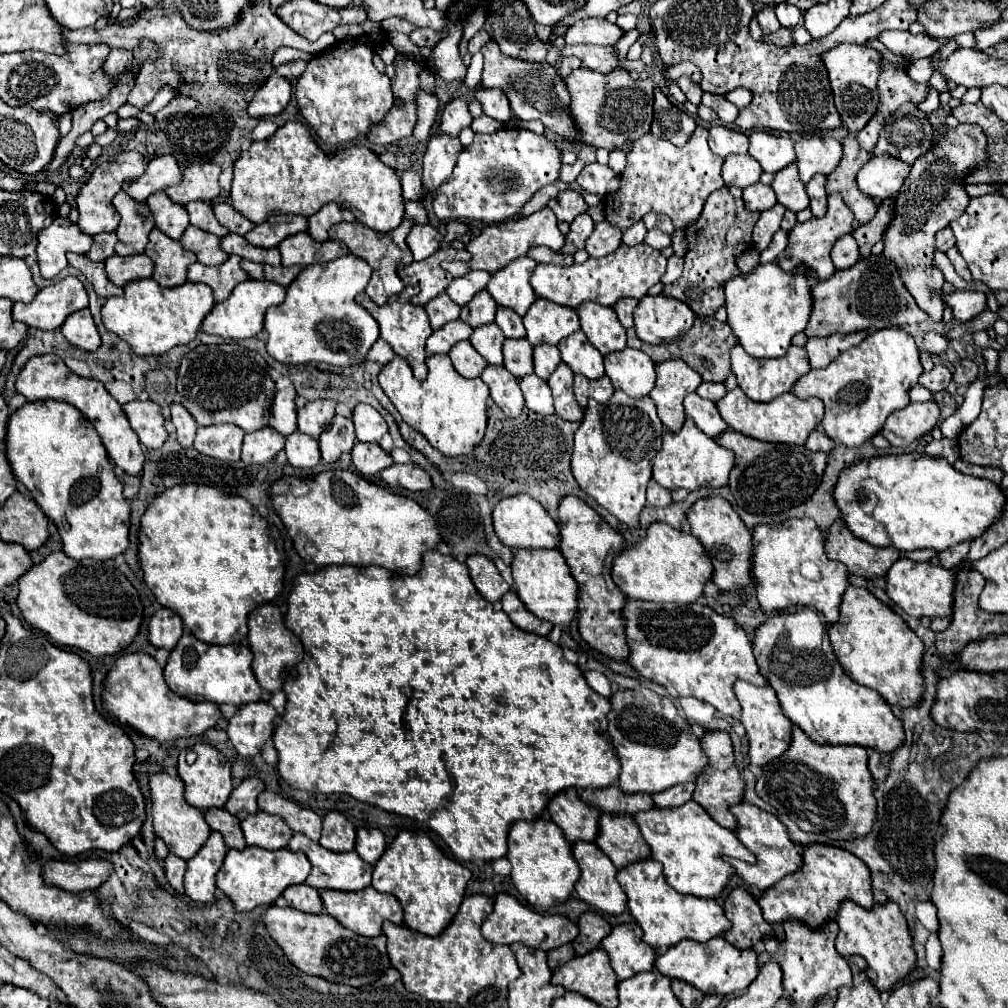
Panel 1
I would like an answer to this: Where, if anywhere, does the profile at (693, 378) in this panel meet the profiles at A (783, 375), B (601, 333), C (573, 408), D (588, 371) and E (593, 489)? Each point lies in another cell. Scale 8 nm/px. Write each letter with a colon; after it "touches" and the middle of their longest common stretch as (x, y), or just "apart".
A: apart
B: apart
C: apart
D: apart
E: touches (657, 412)

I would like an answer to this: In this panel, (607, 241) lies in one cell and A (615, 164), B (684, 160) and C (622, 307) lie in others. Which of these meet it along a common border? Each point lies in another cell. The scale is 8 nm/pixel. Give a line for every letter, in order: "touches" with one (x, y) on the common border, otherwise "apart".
A: apart
B: touches (613, 225)
C: apart

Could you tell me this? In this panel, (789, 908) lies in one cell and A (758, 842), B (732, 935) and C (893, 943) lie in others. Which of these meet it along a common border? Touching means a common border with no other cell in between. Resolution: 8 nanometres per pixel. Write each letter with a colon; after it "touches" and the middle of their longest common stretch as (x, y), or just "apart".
A: touches (788, 874)
B: touches (762, 912)
C: touches (853, 902)

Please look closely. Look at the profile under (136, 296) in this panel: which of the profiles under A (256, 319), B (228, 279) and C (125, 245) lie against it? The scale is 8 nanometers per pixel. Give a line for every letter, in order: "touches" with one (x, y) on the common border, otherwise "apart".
A: touches (207, 315)
B: touches (205, 284)
C: apart

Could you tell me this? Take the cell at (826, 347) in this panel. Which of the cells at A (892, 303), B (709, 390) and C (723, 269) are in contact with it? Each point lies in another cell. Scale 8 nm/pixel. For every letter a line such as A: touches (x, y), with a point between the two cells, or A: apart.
A: touches (840, 333)
B: apart
C: apart

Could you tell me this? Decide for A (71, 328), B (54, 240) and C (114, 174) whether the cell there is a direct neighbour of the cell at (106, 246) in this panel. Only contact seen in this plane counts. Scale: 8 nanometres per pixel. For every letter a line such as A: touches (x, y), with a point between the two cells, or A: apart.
A: apart
B: touches (91, 244)
C: touches (104, 232)

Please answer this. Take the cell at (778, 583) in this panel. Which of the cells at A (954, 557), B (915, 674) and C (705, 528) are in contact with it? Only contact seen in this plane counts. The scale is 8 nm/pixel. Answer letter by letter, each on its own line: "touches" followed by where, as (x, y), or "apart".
A: apart
B: touches (839, 607)
C: touches (752, 557)

